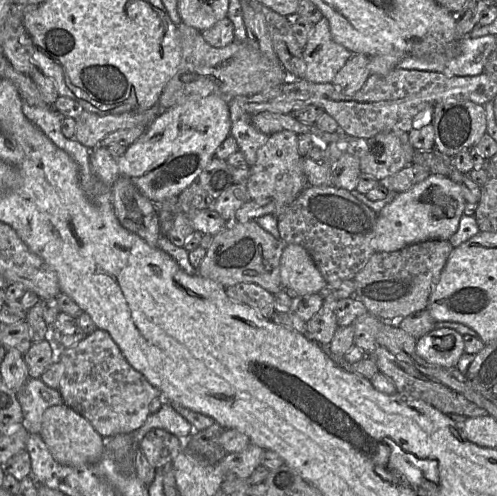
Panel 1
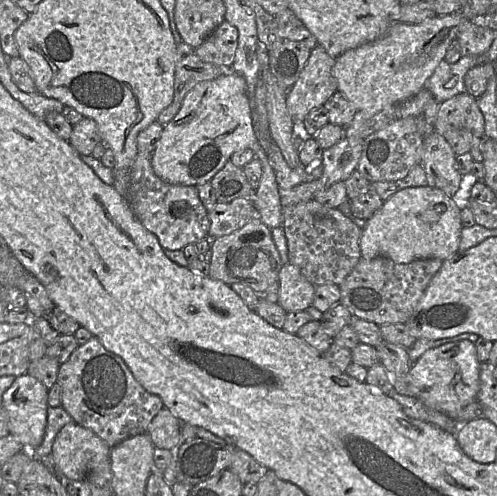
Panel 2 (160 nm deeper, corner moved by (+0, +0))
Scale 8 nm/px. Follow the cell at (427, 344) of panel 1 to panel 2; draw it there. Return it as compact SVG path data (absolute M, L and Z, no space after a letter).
M460 340L428 349L412 365L409 376L419 400L426 406L456 419L465 406L477 400L480 387L480 362L475 344L469 340Z

